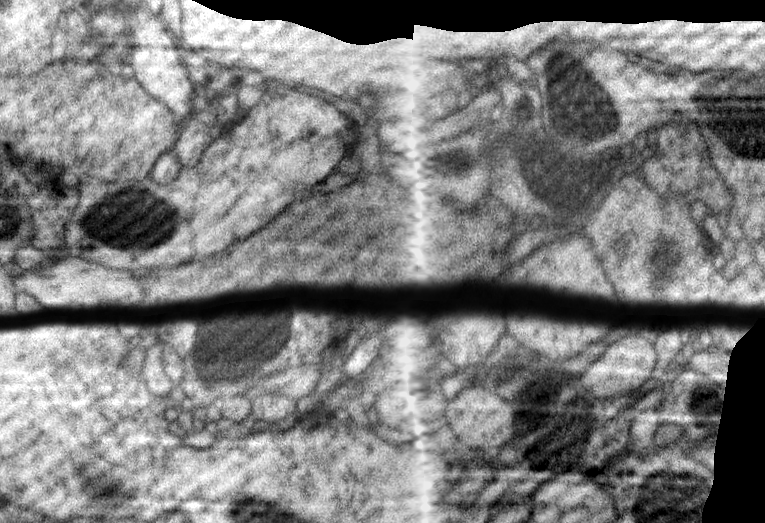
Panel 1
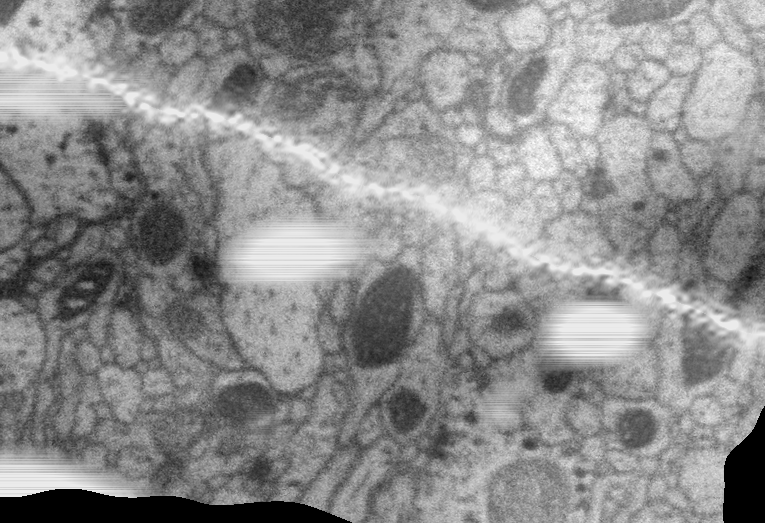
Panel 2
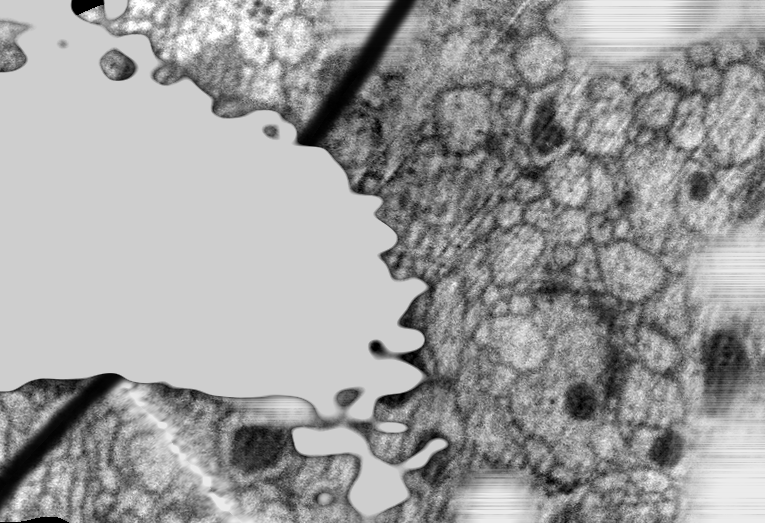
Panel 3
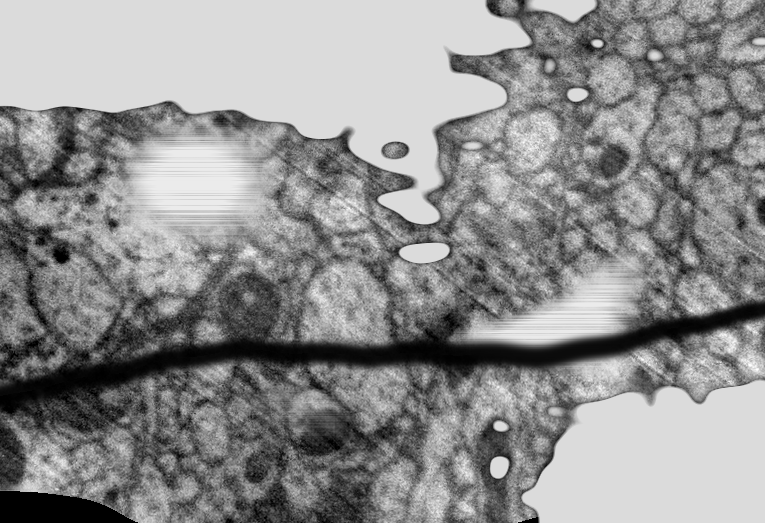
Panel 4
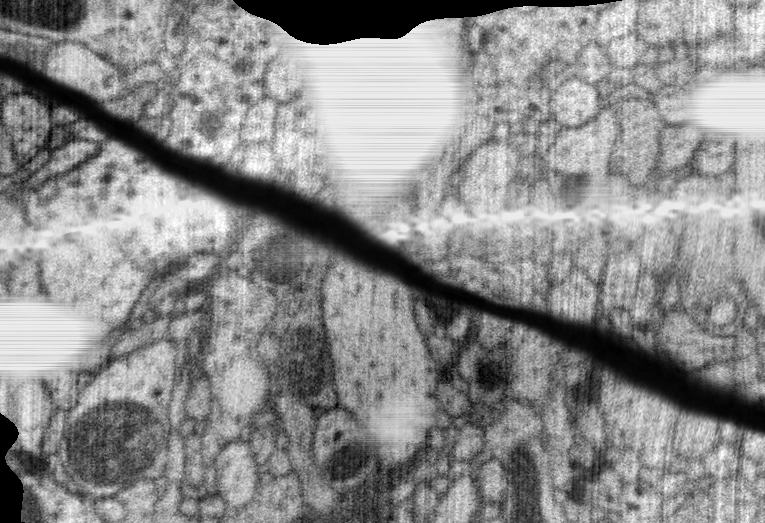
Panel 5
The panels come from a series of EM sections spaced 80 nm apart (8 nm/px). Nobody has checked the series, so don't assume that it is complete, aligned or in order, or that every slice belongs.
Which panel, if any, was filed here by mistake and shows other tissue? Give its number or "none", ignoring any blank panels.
1

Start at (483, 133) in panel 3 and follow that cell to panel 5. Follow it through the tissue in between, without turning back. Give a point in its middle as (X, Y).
(493, 167)

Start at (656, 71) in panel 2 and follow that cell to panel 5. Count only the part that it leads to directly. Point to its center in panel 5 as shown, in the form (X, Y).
(679, 143)

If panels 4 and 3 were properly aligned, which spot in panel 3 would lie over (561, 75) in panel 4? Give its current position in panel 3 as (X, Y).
(485, 59)

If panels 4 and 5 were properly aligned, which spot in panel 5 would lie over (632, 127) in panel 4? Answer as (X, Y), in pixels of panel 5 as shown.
(600, 142)

